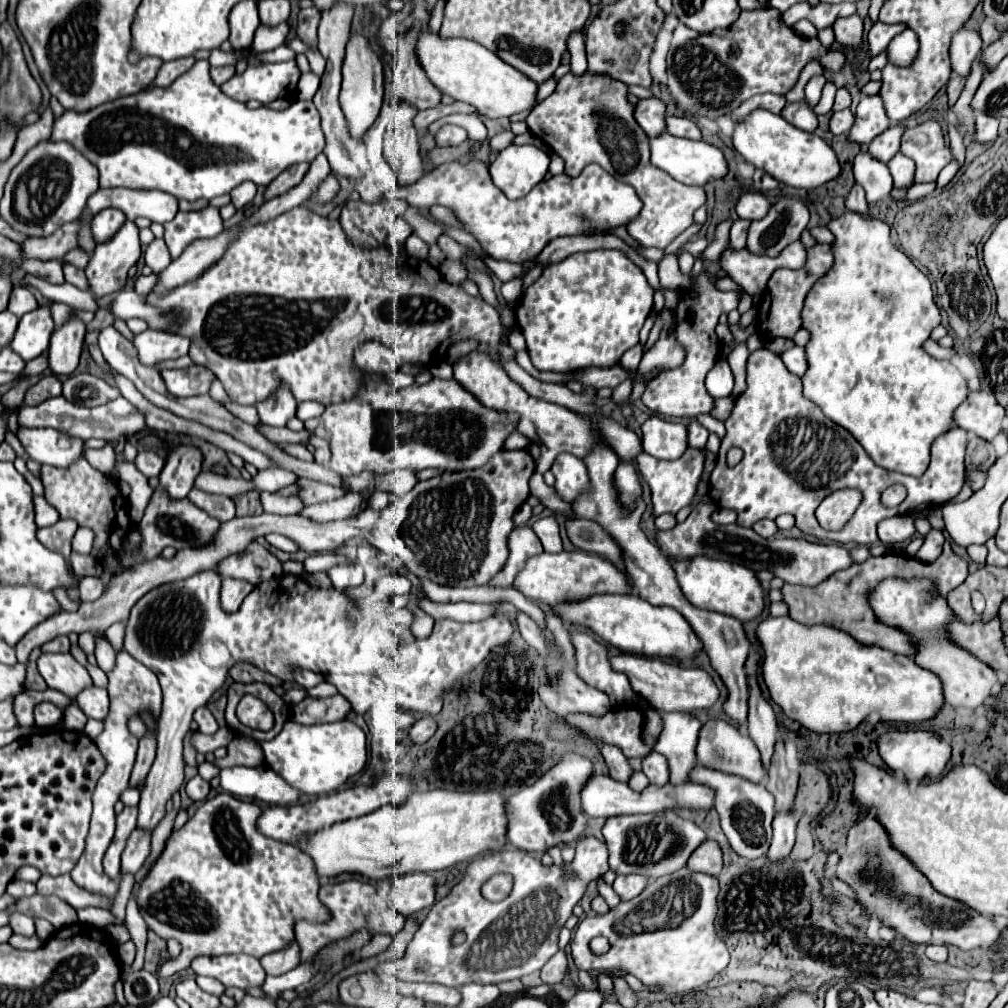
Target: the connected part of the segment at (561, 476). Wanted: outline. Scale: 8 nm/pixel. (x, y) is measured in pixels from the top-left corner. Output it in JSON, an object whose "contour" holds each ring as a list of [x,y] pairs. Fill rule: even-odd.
{"contour":[[[559,454],[555,458],[551,472],[555,476],[555,490],[566,502],[575,502],[581,494],[589,490],[589,476],[583,460],[573,454]]]}

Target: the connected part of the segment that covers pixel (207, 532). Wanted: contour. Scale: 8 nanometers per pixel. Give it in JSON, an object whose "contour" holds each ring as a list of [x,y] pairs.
{"contour":[[[155,490],[145,516],[139,524],[139,530],[143,534],[143,546],[139,554],[127,556],[127,558],[119,558],[119,570],[133,566],[135,562],[143,562],[143,560],[153,560],[161,554],[163,548],[173,546],[175,550],[185,550],[185,548],[203,548],[207,544],[213,542],[215,532],[219,530],[221,522],[211,518],[205,510],[197,508],[195,504],[191,504],[187,498],[185,500],[169,500],[167,494],[163,490]]]}

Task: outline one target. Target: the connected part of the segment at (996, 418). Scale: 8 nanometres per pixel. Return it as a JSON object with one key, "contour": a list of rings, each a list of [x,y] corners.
{"contour":[[[983,390],[971,392],[955,412],[955,422],[959,428],[977,434],[983,440],[993,440],[1001,432],[1003,418],[1005,408],[999,406],[993,394],[987,394]]]}

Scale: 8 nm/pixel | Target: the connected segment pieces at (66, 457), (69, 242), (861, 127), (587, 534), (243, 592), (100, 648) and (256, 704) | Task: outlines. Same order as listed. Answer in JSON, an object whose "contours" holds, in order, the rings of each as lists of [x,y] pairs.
{"contours":[[[[19,428],[19,440],[31,460],[63,470],[71,468],[85,452],[83,438],[71,438],[51,428]]],[[[69,222],[61,226],[55,234],[47,238],[27,238],[21,242],[21,258],[23,260],[59,260],[69,250],[77,248],[77,230],[79,222]]],[[[879,96],[861,98],[855,112],[855,124],[849,130],[847,140],[855,144],[869,144],[877,134],[887,130],[889,124],[891,122],[883,110],[883,102]]],[[[585,518],[569,520],[567,522],[567,536],[579,550],[605,556],[623,568],[619,546],[603,532],[603,528],[597,522],[591,522]]],[[[225,578],[221,584],[221,608],[227,614],[233,614],[239,610],[239,606],[243,604],[245,596],[253,590],[253,584],[243,582],[243,580],[231,580]]],[[[93,632],[93,636],[95,636],[95,658],[97,658],[97,666],[107,674],[107,672],[111,672],[111,668],[115,664],[115,650],[111,648],[109,640],[103,634],[97,636],[97,632]]],[[[243,696],[241,706],[237,708],[237,714],[241,714],[241,722],[249,728],[257,728],[257,730],[269,730],[273,726],[273,714],[269,712],[269,708],[255,696]]]]}

